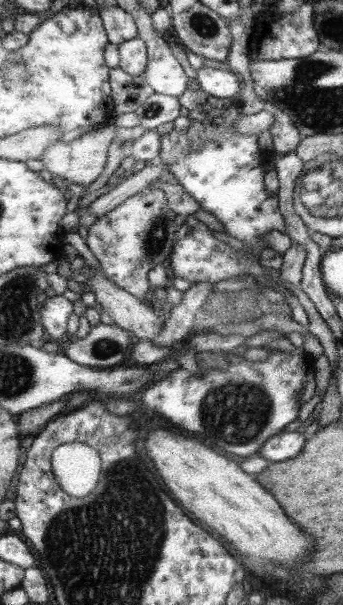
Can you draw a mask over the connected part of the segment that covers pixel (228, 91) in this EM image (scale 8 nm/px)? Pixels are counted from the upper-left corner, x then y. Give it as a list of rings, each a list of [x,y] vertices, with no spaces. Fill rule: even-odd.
[[[204,66],[196,71],[196,79],[204,92],[216,98],[227,99],[236,97],[240,92],[239,78],[224,69]]]

